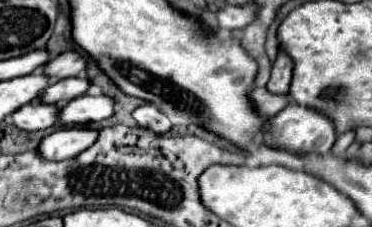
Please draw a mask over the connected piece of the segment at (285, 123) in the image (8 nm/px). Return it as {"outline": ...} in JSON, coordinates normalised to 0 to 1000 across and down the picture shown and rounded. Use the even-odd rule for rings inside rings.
{"outline":[[[780,454],[769,480],[758,480],[742,515],[720,533],[710,621],[720,639],[737,630],[737,648],[763,648],[790,674],[882,674],[903,621],[903,559],[898,533],[866,489],[801,454]]]}

